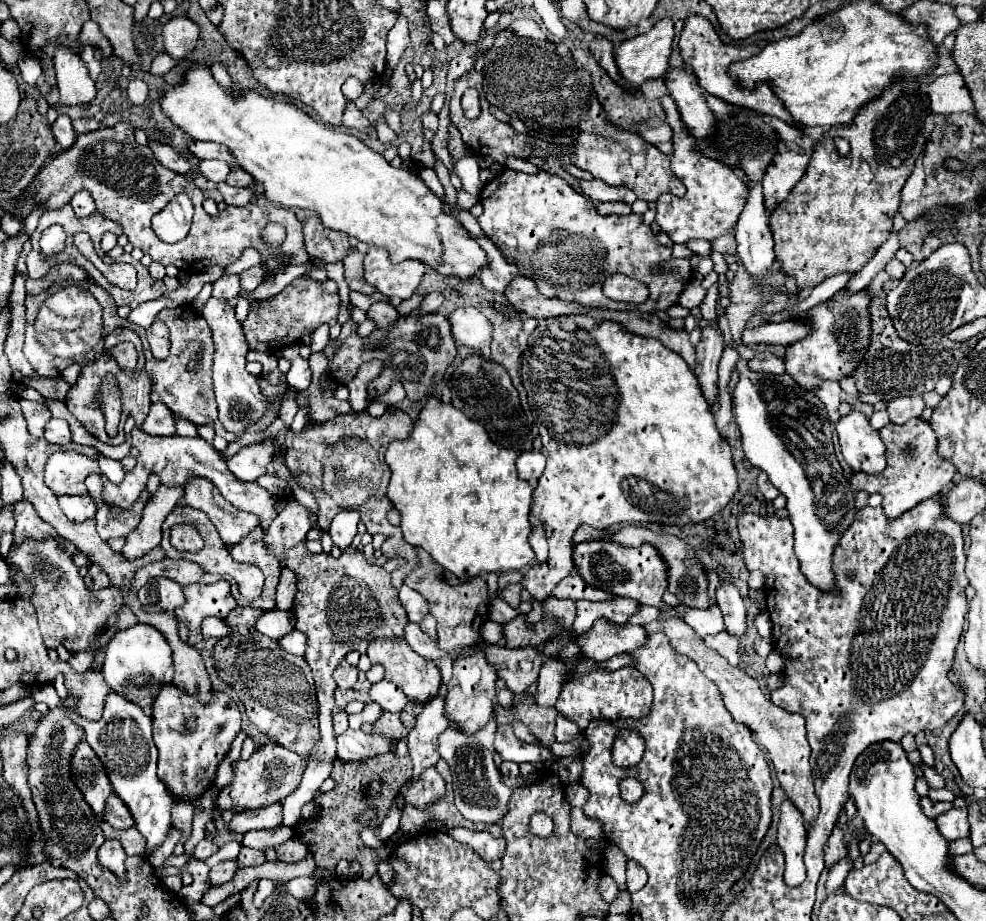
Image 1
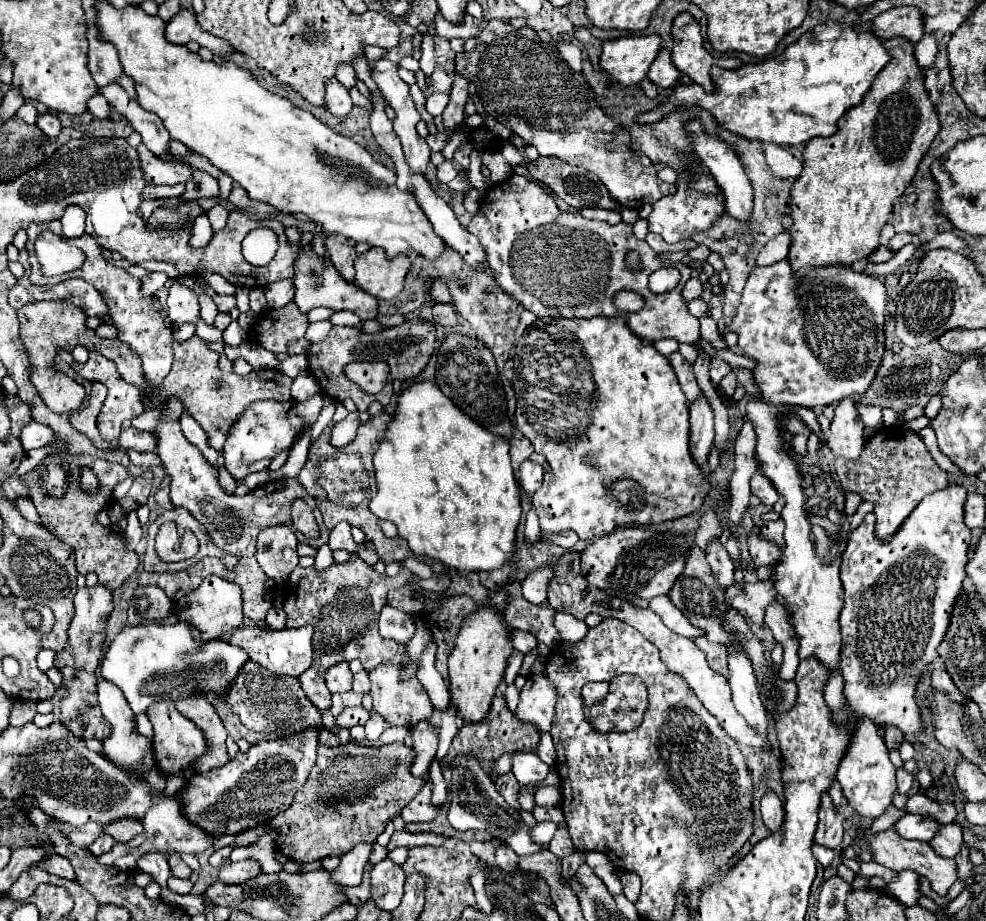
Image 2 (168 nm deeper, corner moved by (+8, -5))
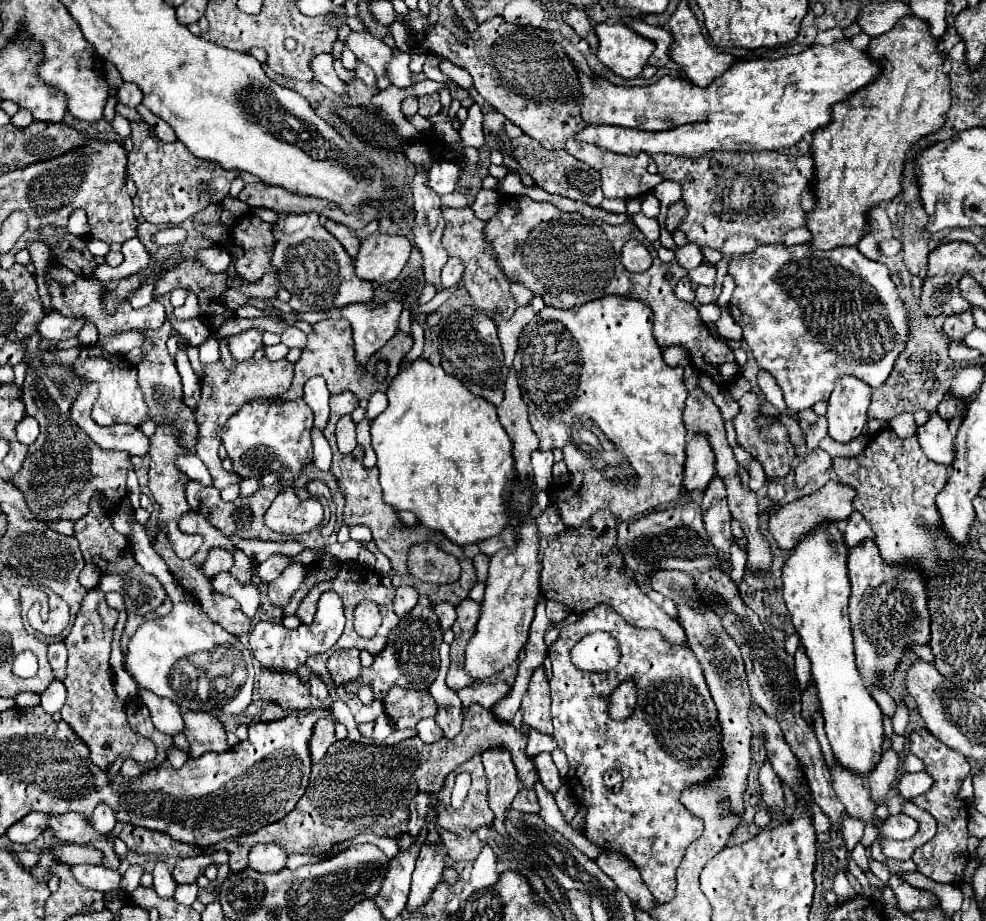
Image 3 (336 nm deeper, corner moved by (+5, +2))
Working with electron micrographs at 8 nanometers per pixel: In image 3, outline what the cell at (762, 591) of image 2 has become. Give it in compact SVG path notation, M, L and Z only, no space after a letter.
M737 544L731 546L731 578L735 584L743 582L745 576L745 562L747 562L747 554L743 550L737 548Z

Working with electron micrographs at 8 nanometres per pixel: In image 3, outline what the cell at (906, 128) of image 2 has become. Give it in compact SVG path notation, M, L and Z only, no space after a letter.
M917 16L901 18L889 32L871 38L867 46L869 56L883 58L885 66L879 78L861 88L857 94L839 102L831 108L831 124L813 132L813 196L815 208L807 212L807 228L811 232L809 246L813 250L831 250L839 246L857 246L857 242L867 234L869 212L881 202L895 198L903 190L903 166L905 156L913 144L917 144L927 134L937 132L945 124L945 114L951 106L949 96L949 76L943 72L943 60L937 52L937 40L933 40L929 26Z

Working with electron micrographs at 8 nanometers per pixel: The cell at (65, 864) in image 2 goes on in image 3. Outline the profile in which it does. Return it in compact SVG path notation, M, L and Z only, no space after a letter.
M73 866L73 878L85 886L85 888L91 888L91 890L99 890L103 894L111 892L111 890L119 890L119 884L121 884L121 874L117 870L111 870L111 868L105 868L105 866Z

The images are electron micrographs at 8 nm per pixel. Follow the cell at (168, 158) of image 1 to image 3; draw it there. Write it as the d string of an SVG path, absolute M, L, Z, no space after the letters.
M145 122L131 124L133 150L129 152L127 172L137 184L137 194L141 198L141 216L153 224L179 224L203 210L209 204L221 202L229 194L231 180L237 178L237 170L225 170L217 162L201 160L183 146L183 142L165 144L151 138Z

